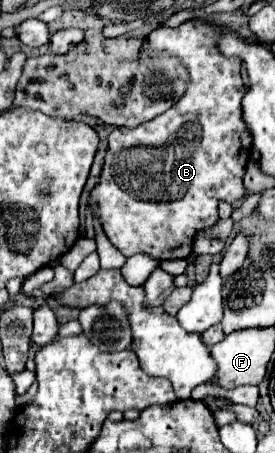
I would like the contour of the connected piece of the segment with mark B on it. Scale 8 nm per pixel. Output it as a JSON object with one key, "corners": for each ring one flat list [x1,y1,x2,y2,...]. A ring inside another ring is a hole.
{"corners":[[190,20,178,28,168,28,168,26,160,26,156,30,152,30,148,34,148,46,152,46,152,52,172,52,174,56,180,58,180,62,188,68,190,72,190,84,188,84,188,90,186,90,186,96,182,96,170,110,166,110,164,114,156,116,154,120,146,122,146,124,140,124,136,128,114,128,110,138,108,138,108,150,106,150,106,162,104,162,104,168,100,172,100,180,98,184,94,186,94,190,90,192,90,204,96,204,98,210,96,210,96,216,102,224,102,230,104,234,108,236,108,240,124,254,124,256,132,256,132,254,148,254,152,258,160,258,162,260,174,260,174,258,188,258,192,254,192,242,194,242,194,234,204,230,204,228,210,228,218,222,218,204,224,200,228,204,240,200,244,194,246,194,246,188,242,184,242,178,244,178,244,172,246,172,246,164,248,164,248,158,250,158,250,150,252,150,252,138,248,134,248,128,244,124,244,118,242,118,242,98,244,98,244,92,248,90,242,82,242,76,240,76,240,66,242,66,242,60,240,58,226,58,218,52,216,48,216,24,210,24,210,22,202,22,202,20],[144,148,146,148,146,172,142,172,138,168,138,162,136,158,130,158,134,152,142,152,142,160,144,160]]}

